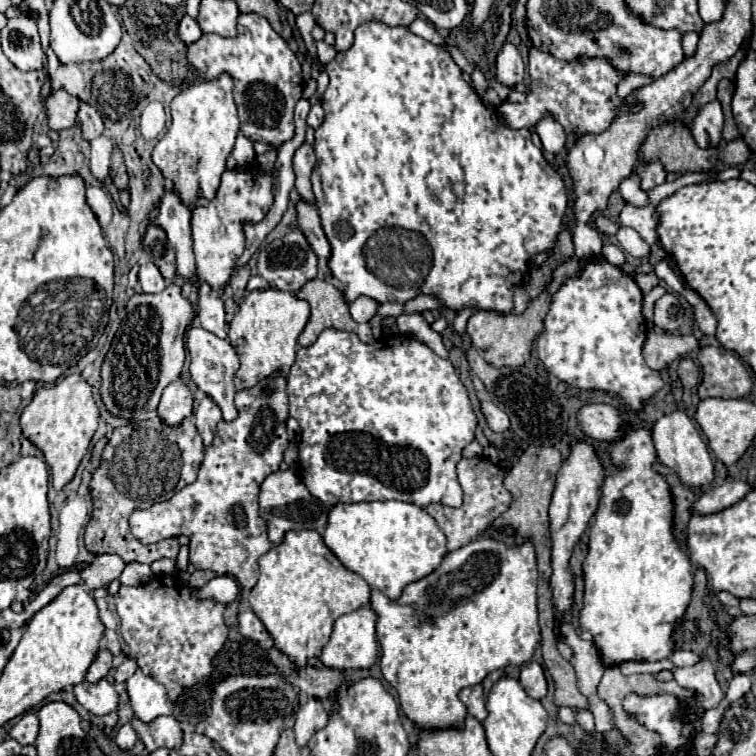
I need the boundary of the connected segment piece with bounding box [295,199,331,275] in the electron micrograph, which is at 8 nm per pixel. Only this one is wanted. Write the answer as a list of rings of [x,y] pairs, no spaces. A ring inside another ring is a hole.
[[[299,199],[297,205],[297,221],[299,221],[299,229],[303,229],[303,235],[307,237],[311,249],[315,249],[315,255],[319,259],[319,269],[325,273],[325,275],[331,275],[329,273],[329,267],[327,267],[327,259],[331,255],[331,247],[329,247],[329,241],[321,229],[321,223],[319,223],[319,213],[317,213],[317,207],[309,201],[303,201]]]

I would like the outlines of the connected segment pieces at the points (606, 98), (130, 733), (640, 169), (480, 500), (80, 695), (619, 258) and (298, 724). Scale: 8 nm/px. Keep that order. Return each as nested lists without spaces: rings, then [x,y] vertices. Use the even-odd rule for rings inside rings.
[[[535,47],[529,49],[529,75],[531,85],[527,99],[523,103],[503,101],[497,109],[505,125],[511,129],[531,129],[539,123],[545,113],[553,113],[567,133],[601,133],[609,127],[611,119],[617,115],[621,99],[615,89],[625,79],[625,73],[615,71],[605,59],[581,59],[581,61],[559,61],[549,53]]]
[[[131,723],[123,725],[123,727],[119,729],[119,733],[117,733],[117,737],[115,737],[113,741],[119,745],[119,749],[129,751],[129,749],[135,745],[135,741],[137,741],[137,733],[135,733],[133,725],[131,725]]]
[[[637,161],[637,173],[641,175],[643,189],[653,189],[661,183],[665,183],[665,169],[661,163],[645,163],[645,161]]]
[[[481,457],[461,459],[457,465],[457,473],[459,473],[459,483],[465,493],[463,505],[459,509],[451,509],[451,507],[445,507],[439,503],[433,503],[427,507],[427,513],[437,521],[439,529],[447,537],[447,551],[455,551],[455,549],[471,543],[473,539],[477,539],[493,519],[497,519],[501,513],[505,513],[509,509],[509,503],[511,503],[511,495],[503,487],[505,473],[497,465],[493,465]]]
[[[101,679],[97,683],[81,681],[79,685],[73,685],[73,693],[75,693],[77,701],[87,711],[91,711],[93,715],[99,715],[101,717],[101,715],[117,709],[119,695],[117,695],[115,687],[107,679]]]
[[[605,245],[601,251],[601,257],[607,257],[607,261],[611,261],[611,265],[619,265],[619,267],[623,267],[623,263],[625,263],[625,255],[619,247],[607,247]]]
[[[309,699],[297,713],[297,721],[293,725],[295,741],[299,747],[307,745],[307,741],[313,737],[313,731],[319,731],[327,725],[327,711],[323,709],[319,699]]]

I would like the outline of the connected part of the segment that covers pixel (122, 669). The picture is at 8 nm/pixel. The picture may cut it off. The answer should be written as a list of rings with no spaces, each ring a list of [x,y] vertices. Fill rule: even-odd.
[[[125,655],[123,661],[121,661],[121,663],[117,665],[117,669],[115,669],[115,683],[125,683],[127,677],[131,677],[131,675],[135,673],[135,669],[137,669],[137,665],[135,665],[133,657]]]

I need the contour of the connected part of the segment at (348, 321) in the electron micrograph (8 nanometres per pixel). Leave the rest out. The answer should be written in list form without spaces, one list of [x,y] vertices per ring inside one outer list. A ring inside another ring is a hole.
[[[311,279],[307,285],[303,285],[301,291],[297,291],[299,299],[305,299],[311,307],[311,317],[299,335],[299,345],[309,347],[317,341],[321,331],[333,327],[339,331],[351,331],[355,333],[363,343],[373,343],[375,337],[371,333],[369,323],[355,323],[349,315],[349,305],[343,297],[343,293],[329,285],[323,279]]]

